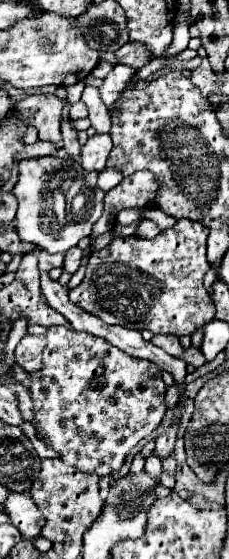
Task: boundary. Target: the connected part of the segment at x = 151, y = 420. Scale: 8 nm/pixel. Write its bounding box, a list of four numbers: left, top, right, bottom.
[28,325,166,477]

